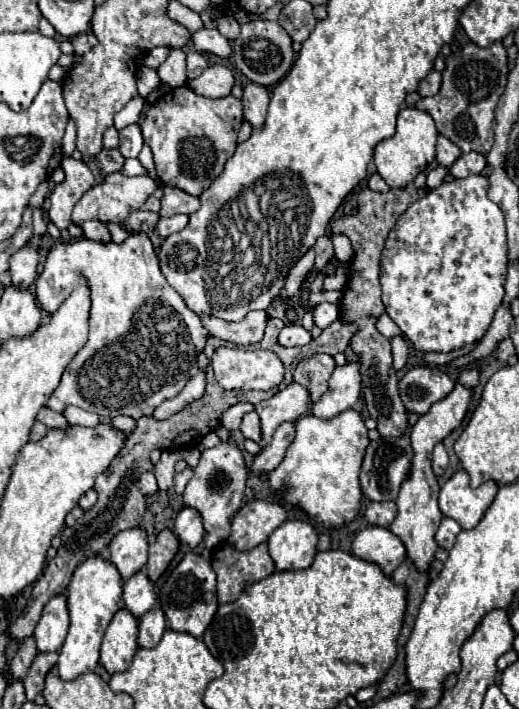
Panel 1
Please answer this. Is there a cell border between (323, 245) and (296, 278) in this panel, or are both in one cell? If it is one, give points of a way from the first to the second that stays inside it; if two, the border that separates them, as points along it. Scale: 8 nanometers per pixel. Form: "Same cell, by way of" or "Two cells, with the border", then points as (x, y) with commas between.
Two cells, with the border (313, 247), (313, 250), (315, 250), (316, 252), (314, 273)

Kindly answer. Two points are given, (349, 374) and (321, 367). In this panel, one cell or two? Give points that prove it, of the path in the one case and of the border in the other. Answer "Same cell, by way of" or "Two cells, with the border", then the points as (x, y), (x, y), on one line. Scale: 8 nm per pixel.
Two cells, with the border (312, 402), (319, 400), (328, 390), (329, 378), (331, 378), (336, 365)

